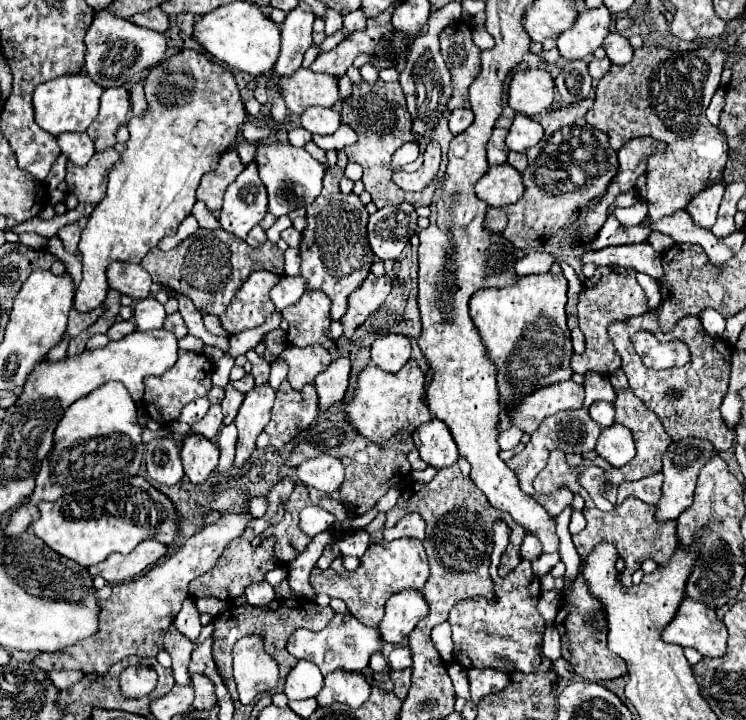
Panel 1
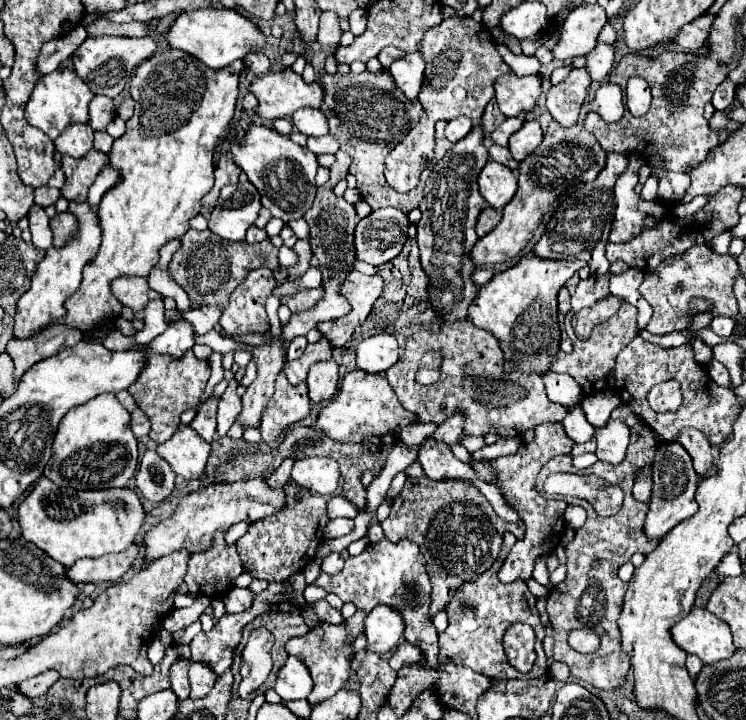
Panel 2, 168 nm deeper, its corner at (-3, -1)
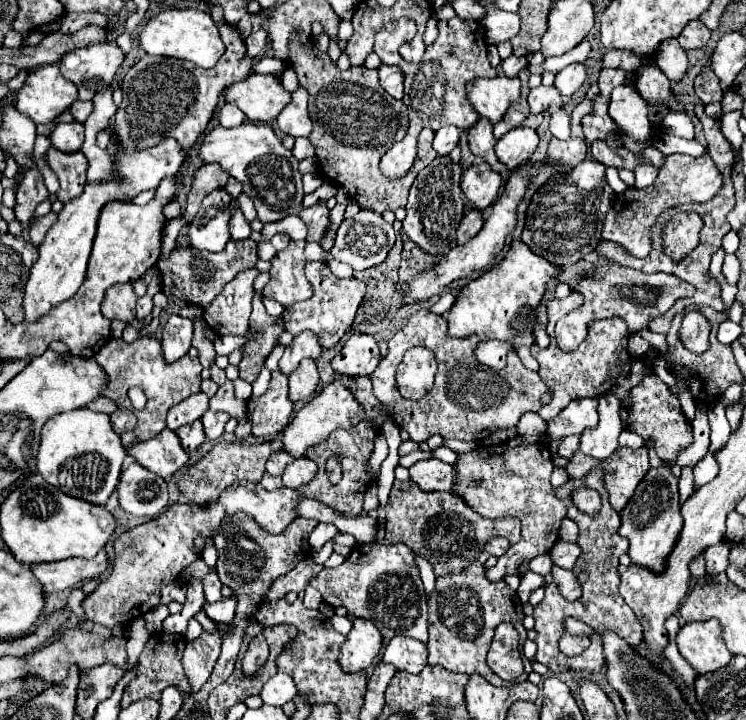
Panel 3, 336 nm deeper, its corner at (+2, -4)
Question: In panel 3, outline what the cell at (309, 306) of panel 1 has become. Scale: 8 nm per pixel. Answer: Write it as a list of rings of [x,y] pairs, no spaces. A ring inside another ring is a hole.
[[[290,240],[290,244],[284,250],[278,250],[270,260],[270,282],[262,294],[280,302],[284,308],[312,296],[310,282],[306,276],[302,276],[302,264],[306,264],[304,244],[306,242]]]

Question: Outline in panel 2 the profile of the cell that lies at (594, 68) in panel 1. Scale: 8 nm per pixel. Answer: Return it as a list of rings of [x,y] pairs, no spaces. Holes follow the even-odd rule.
[[[585,67],[573,69],[563,83],[553,85],[547,91],[547,109],[553,115],[553,119],[565,127],[575,125],[579,117],[579,107],[585,101],[589,85],[591,85],[591,75]]]

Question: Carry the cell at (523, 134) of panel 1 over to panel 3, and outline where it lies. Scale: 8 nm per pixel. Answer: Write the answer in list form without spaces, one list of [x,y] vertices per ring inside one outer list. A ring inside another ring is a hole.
[[[514,128],[496,142],[496,156],[508,168],[522,166],[536,150],[538,134],[532,128]]]

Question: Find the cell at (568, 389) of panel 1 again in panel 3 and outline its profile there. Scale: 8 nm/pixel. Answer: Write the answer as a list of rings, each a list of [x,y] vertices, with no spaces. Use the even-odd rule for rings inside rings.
[[[420,308],[412,314],[404,328],[398,330],[388,342],[388,356],[376,366],[370,380],[374,384],[374,396],[388,408],[390,418],[404,428],[414,442],[424,442],[434,434],[456,440],[480,440],[482,432],[492,434],[506,426],[516,426],[524,412],[538,412],[542,408],[542,394],[548,392],[548,386],[542,382],[538,372],[528,370],[520,358],[510,350],[506,354],[506,368],[492,370],[484,364],[478,364],[474,350],[478,338],[450,338],[446,336],[446,320],[438,314],[432,314],[426,308]],[[410,346],[426,346],[434,352],[438,360],[438,372],[434,386],[420,400],[406,400],[394,388],[394,372],[398,362],[404,356],[404,350]]]

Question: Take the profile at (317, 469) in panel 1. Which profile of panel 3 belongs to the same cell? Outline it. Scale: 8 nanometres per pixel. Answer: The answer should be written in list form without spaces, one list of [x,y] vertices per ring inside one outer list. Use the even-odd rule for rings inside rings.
[[[298,458],[286,466],[286,470],[282,474],[282,482],[284,482],[284,486],[306,486],[316,476],[316,472],[318,472],[318,468],[312,460]]]

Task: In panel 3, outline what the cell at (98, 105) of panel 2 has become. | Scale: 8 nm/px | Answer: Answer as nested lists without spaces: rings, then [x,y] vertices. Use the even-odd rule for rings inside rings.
[[[76,100],[76,102],[70,106],[70,114],[72,114],[74,120],[78,120],[78,122],[84,122],[90,112],[92,112],[92,102],[80,102],[80,100]]]

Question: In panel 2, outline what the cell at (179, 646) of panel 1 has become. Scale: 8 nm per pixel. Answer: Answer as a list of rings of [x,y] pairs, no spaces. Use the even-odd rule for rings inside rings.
[[[179,657],[173,665],[171,665],[171,689],[177,693],[179,701],[189,697],[189,679],[187,679],[187,667],[189,667],[189,659]]]

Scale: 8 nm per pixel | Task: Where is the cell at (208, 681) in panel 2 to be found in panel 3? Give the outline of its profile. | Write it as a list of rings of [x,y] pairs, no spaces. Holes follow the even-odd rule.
[[[202,632],[196,640],[186,644],[186,650],[182,654],[182,666],[184,674],[190,680],[192,692],[198,692],[202,684],[210,678],[216,658],[220,656],[220,644],[222,638],[218,632]]]

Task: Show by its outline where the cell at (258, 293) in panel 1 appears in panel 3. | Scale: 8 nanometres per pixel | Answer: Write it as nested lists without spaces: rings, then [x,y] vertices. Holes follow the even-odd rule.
[[[256,268],[240,272],[204,310],[204,322],[218,334],[244,334],[252,312],[252,282],[258,276]]]

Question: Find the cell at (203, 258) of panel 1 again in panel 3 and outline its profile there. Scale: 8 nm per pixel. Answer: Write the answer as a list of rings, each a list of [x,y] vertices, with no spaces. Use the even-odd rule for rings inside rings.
[[[252,238],[234,242],[230,240],[222,252],[194,252],[192,248],[176,248],[168,258],[160,258],[158,260],[158,268],[162,274],[162,284],[180,300],[188,302],[188,304],[196,304],[202,308],[208,308],[210,302],[214,300],[216,292],[224,288],[224,284],[228,284],[238,272],[246,270],[246,268],[254,268],[254,264],[258,262],[256,256],[256,242]]]

